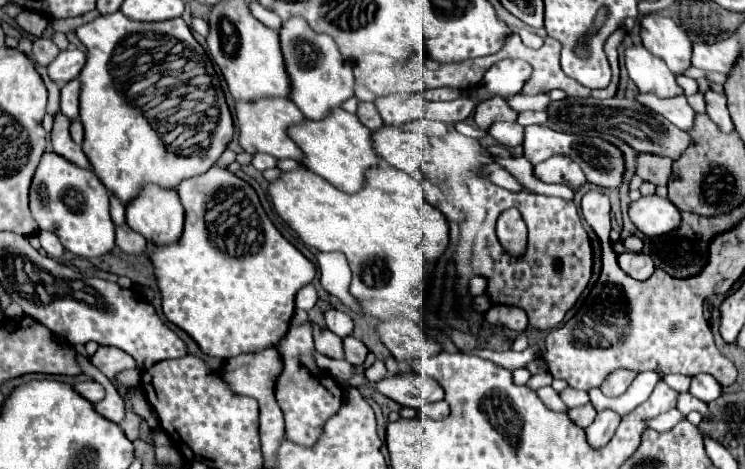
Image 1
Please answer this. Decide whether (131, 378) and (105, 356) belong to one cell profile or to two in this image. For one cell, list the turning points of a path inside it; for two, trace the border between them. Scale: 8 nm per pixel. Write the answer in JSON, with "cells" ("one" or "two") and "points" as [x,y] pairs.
{"cells":"two","points":[[115,383],[115,375],[117,375],[118,372],[126,371],[127,369],[137,367]]}

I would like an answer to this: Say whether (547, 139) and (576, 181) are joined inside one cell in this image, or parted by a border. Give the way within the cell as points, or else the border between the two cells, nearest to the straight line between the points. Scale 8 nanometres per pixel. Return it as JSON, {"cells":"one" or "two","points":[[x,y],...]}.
{"cells":"two","points":[[533,167],[552,156],[564,155],[578,164],[587,180]]}

